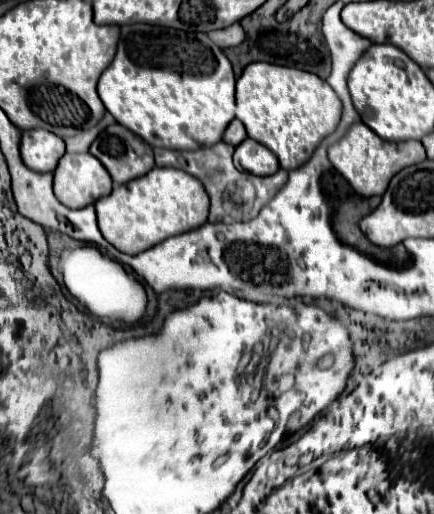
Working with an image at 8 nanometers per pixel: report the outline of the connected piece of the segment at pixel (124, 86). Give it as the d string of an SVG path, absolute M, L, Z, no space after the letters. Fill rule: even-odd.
M152 24L122 26L114 62L98 80L98 94L118 124L132 130L152 148L194 150L216 144L234 120L234 72L224 52L204 32L182 32Z

